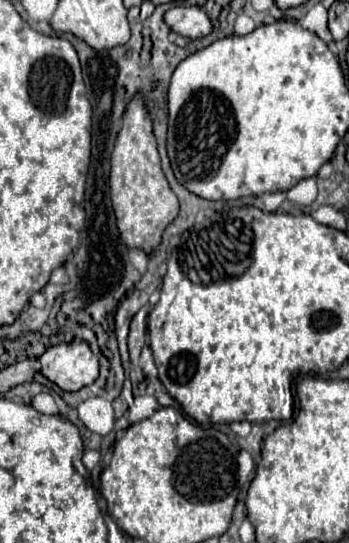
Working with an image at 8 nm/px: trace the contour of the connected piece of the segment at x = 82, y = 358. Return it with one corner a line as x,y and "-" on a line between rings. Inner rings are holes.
86,342
50,346
40,356
41,374
66,392
92,384
99,375
99,359

